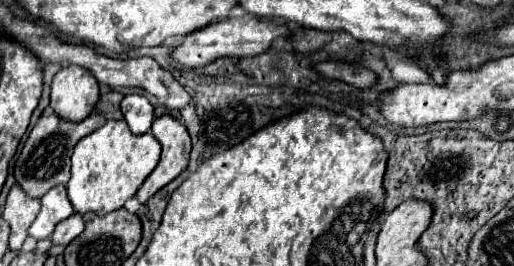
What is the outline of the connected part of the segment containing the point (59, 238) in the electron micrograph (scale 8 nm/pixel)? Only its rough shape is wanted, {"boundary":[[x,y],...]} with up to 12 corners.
{"boundary":[[79,213],[61,221],[51,235],[53,245],[69,245],[83,231]]}

